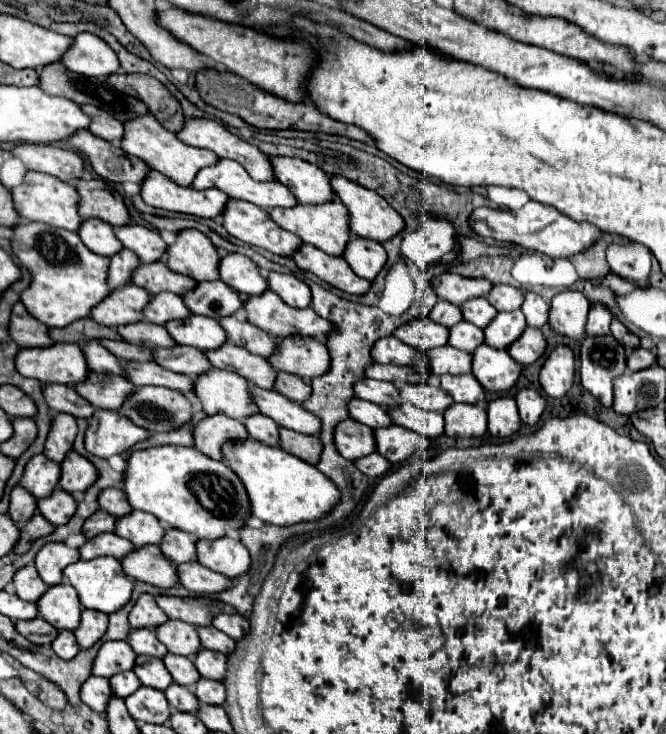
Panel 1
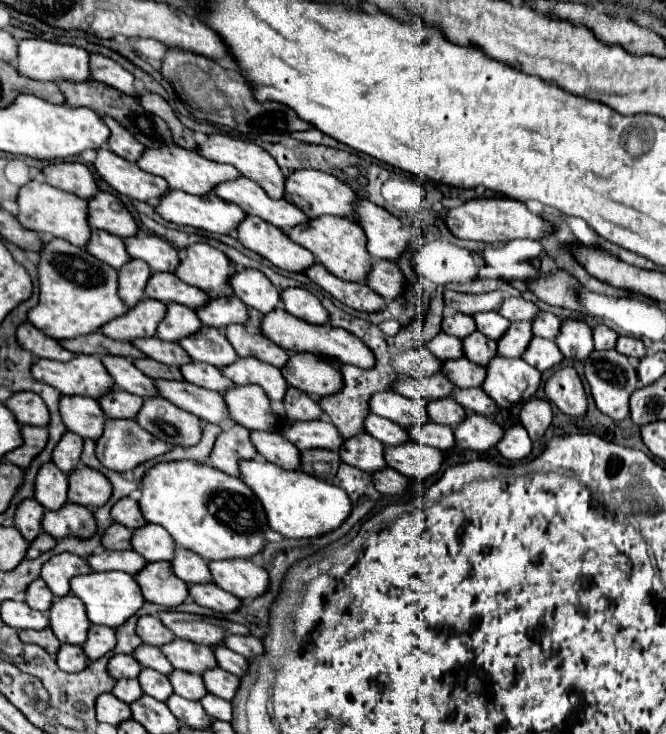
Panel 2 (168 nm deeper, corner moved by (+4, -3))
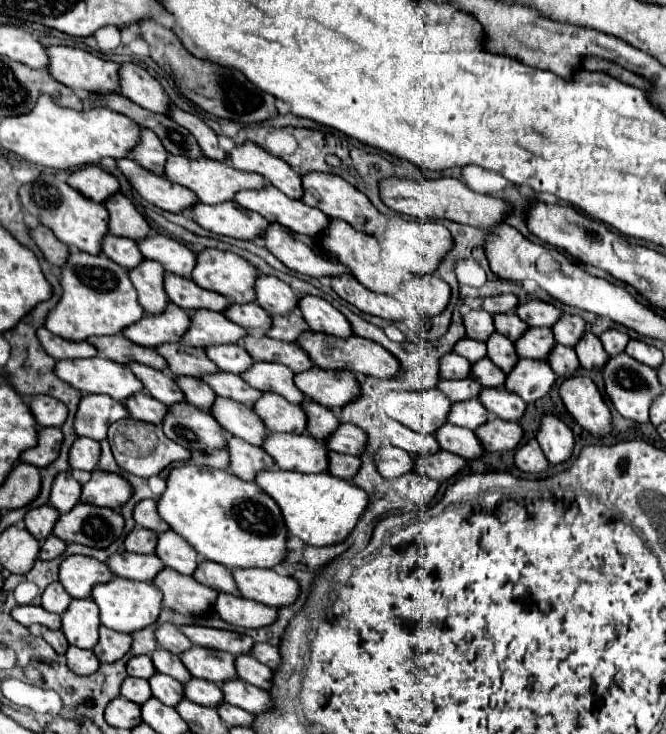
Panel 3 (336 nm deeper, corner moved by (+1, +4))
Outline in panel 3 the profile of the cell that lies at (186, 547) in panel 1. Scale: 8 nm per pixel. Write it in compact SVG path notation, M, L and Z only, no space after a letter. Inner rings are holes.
M203 561L199 569L195 571L195 579L217 593L229 593L229 595L239 595L239 589L233 579L233 571L229 571L223 565L215 565L211 561Z

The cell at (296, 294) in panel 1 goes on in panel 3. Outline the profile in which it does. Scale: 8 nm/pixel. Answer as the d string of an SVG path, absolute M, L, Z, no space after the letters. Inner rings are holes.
M311 295L301 297L299 309L301 309L307 325L317 333L333 335L339 339L347 339L353 335L353 329L351 329L351 323L347 321L347 317L321 297L311 297Z

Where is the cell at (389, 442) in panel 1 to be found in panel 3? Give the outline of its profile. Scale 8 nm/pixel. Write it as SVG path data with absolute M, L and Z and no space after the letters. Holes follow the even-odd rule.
M441 449L427 459L415 457L415 465L417 465L419 473L425 473L427 477L443 483L443 481L449 481L451 477L455 477L457 473L461 473L467 467L467 459Z

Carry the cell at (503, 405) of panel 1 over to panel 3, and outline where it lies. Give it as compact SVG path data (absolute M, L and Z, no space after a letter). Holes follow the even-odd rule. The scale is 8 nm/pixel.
M531 439L515 451L515 465L525 473L543 473L549 467L549 461L543 457L539 443Z

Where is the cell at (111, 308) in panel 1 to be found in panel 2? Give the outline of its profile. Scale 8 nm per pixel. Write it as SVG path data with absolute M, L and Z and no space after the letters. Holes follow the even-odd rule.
M144 298L136 306L132 306L126 314L104 324L102 334L110 336L114 340L122 340L122 342L154 336L156 324L162 320L164 312L166 312L164 302Z

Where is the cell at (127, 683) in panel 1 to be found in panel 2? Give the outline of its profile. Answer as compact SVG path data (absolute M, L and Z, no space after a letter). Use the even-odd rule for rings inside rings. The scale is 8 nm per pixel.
M116 680L116 686L114 686L112 694L116 698L120 698L122 702L132 704L134 700L138 700L142 696L142 688L140 688L138 680Z

